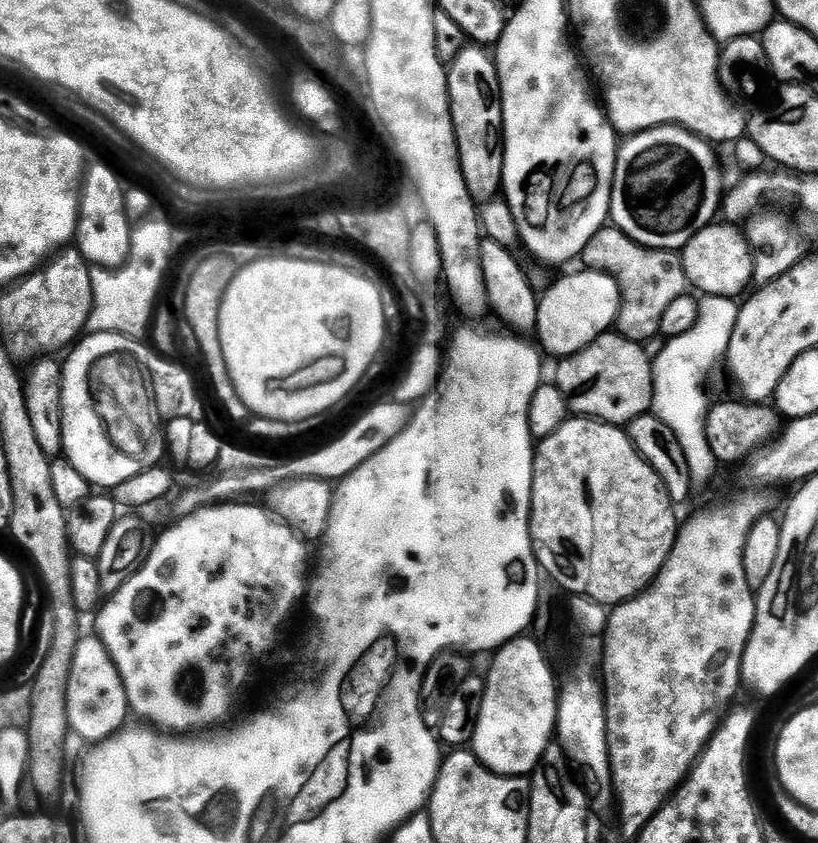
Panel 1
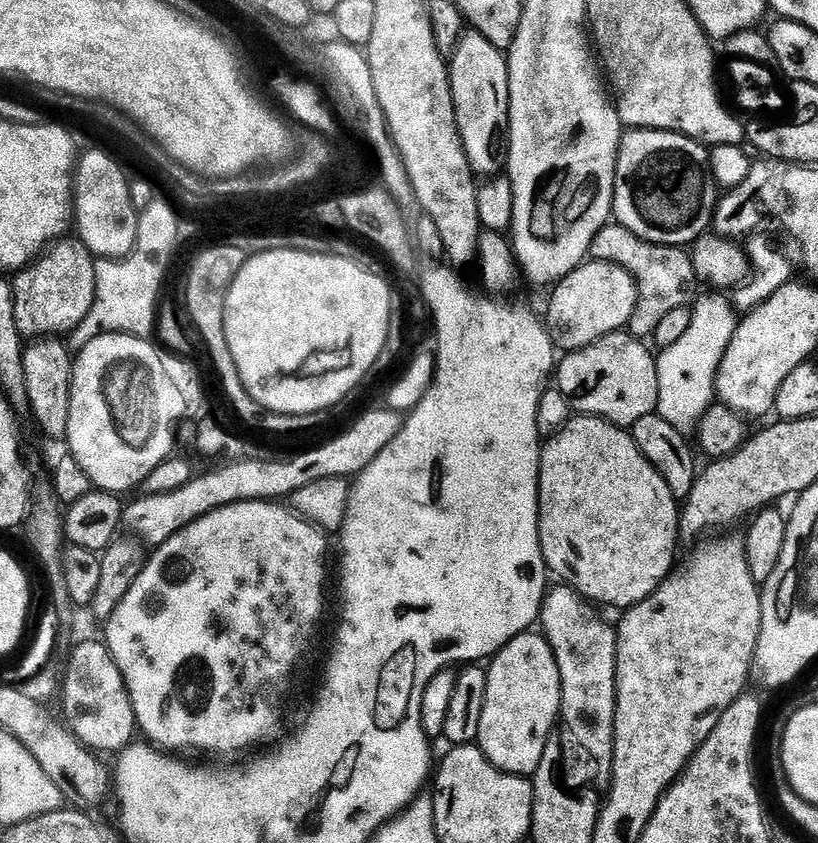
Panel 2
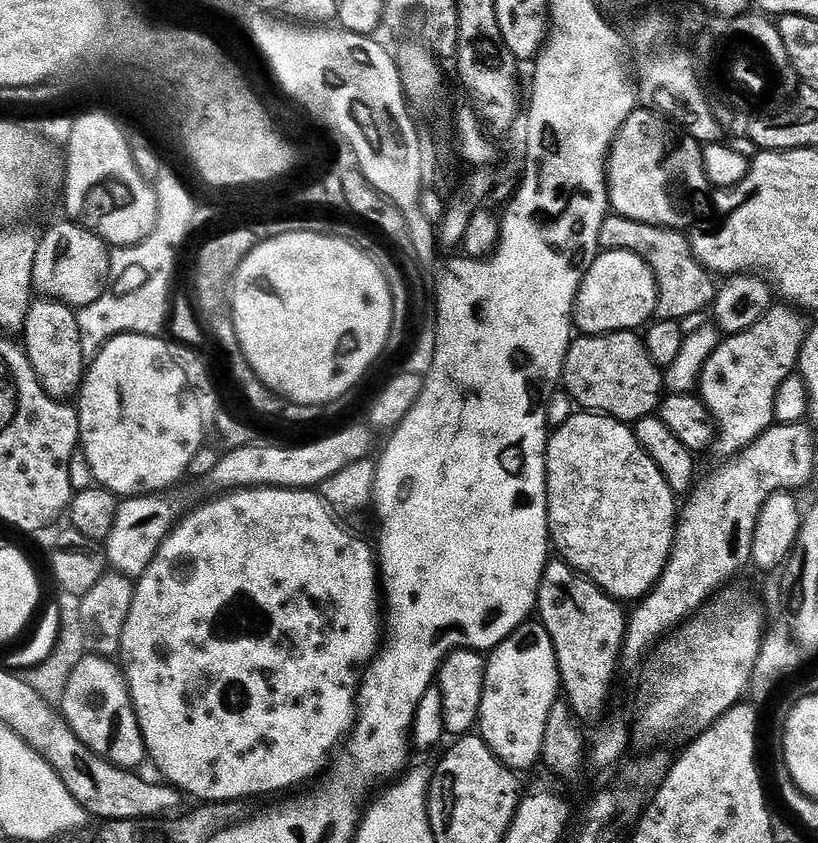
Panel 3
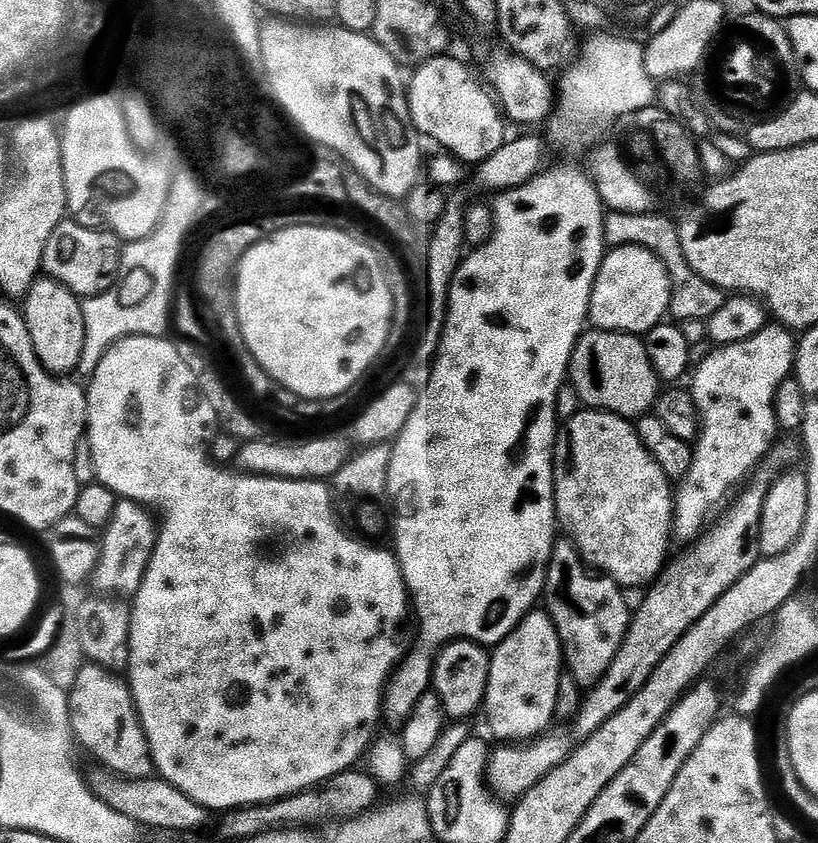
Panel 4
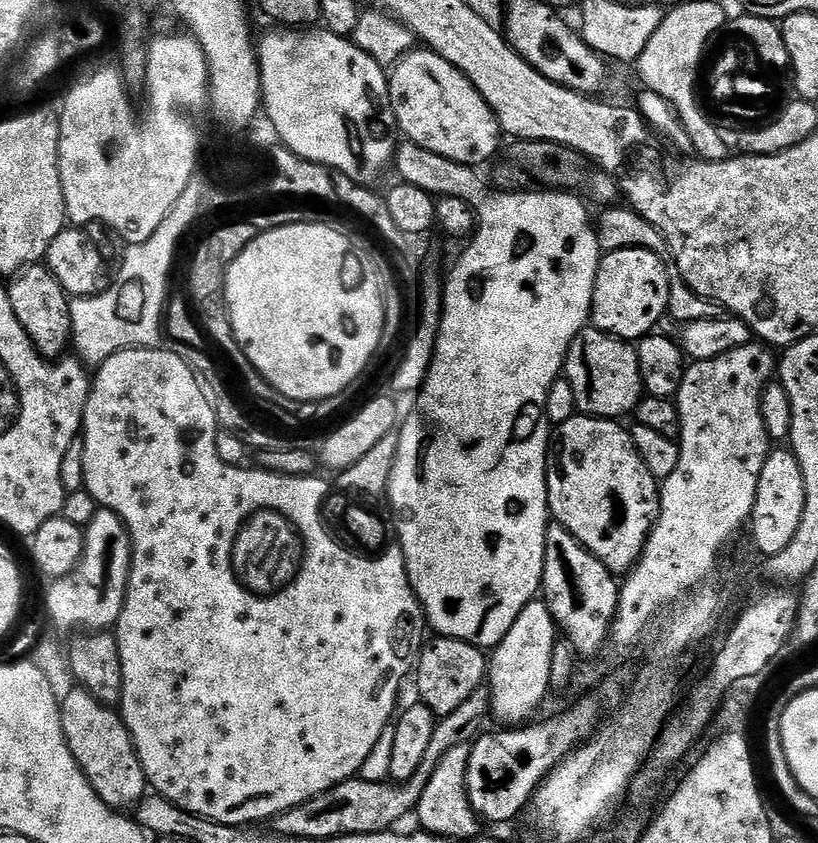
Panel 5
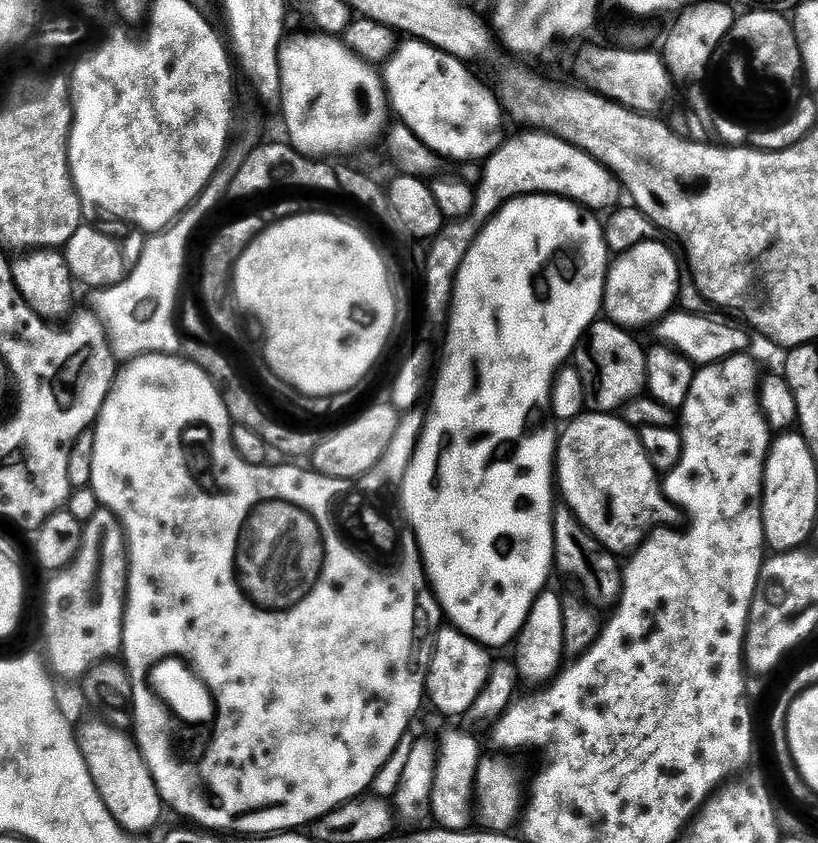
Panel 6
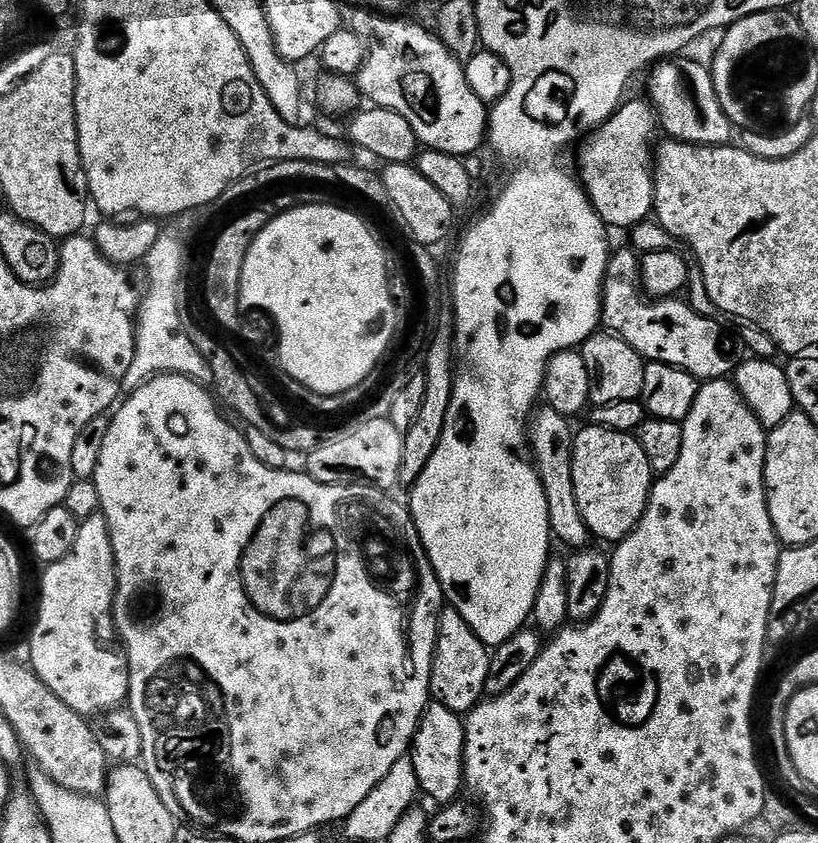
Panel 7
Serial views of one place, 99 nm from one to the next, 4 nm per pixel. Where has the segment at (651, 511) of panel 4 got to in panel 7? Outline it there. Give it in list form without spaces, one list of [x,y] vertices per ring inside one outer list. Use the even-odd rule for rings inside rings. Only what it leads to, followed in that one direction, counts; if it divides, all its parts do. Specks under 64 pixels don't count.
[[[589,423],[587,427],[575,433],[573,442],[574,498],[578,498],[578,510],[586,522],[589,533],[595,539],[597,536],[600,540],[619,542],[625,540],[640,525],[644,511],[648,508],[654,483],[650,462],[646,462],[646,453],[633,433],[610,430],[593,423]]]

